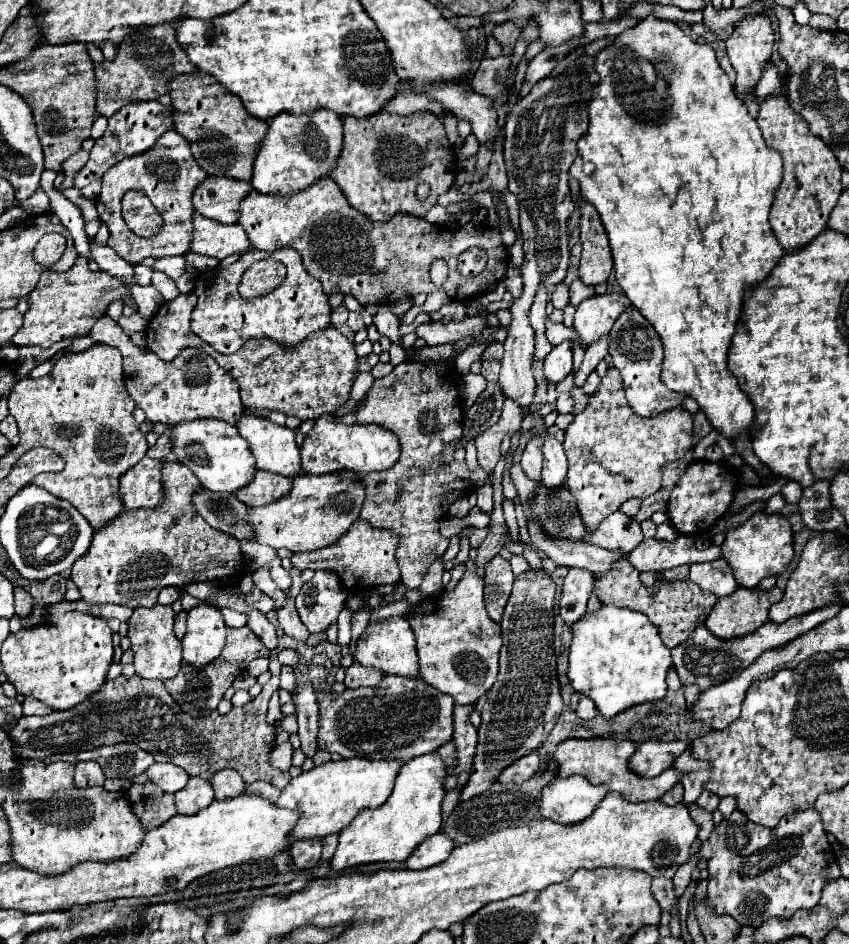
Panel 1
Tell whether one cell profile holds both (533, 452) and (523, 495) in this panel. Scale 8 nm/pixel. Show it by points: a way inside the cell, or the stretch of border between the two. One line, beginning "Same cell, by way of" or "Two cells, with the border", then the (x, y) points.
Two cells, with the border (519, 462), (522, 466), (522, 469), (525, 471), (525, 474), (531, 480), (537, 482)

